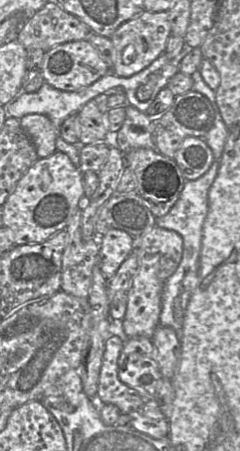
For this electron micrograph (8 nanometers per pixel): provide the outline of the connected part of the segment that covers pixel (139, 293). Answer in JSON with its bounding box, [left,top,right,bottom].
[113,226,183,338]

